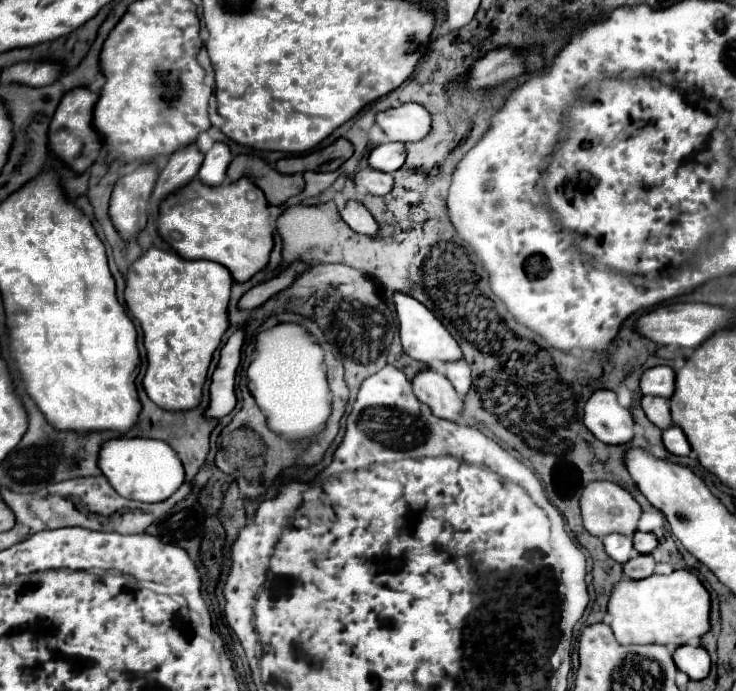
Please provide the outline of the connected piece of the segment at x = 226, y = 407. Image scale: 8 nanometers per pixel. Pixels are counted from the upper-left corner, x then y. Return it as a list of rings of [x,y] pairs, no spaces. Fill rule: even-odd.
[[[239,329],[229,337],[229,341],[221,349],[221,357],[209,385],[209,405],[203,413],[207,419],[221,419],[235,409],[237,397],[235,397],[233,377],[239,367],[243,341],[245,341],[245,331]]]

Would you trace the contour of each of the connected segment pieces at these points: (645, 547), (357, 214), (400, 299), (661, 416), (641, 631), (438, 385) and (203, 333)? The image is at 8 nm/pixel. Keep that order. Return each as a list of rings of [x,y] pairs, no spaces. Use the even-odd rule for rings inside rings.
[[[637,531],[637,533],[633,535],[633,545],[635,545],[635,549],[637,549],[639,553],[647,555],[647,553],[651,553],[651,551],[657,547],[657,537],[655,537],[655,533]]]
[[[353,199],[347,201],[347,203],[339,209],[339,213],[341,213],[341,219],[343,219],[353,231],[357,231],[357,233],[373,235],[373,233],[379,231],[375,219],[371,217],[371,213],[369,213],[369,211],[363,207],[363,203],[359,203],[359,201],[353,201]]]
[[[395,293],[395,307],[397,307],[397,317],[399,317],[399,335],[401,335],[401,345],[407,355],[421,363],[431,363],[431,361],[449,361],[449,359],[461,359],[461,349],[457,347],[457,341],[451,337],[451,333],[443,327],[443,323],[417,299],[405,293]]]
[[[645,395],[645,397],[641,399],[641,405],[643,405],[643,411],[645,411],[645,415],[649,417],[649,421],[655,423],[659,429],[665,429],[665,427],[671,427],[671,425],[673,425],[667,399]]]
[[[687,569],[671,575],[651,575],[639,581],[621,579],[613,589],[607,605],[611,629],[621,645],[699,645],[699,637],[709,629],[709,593],[701,581]]]
[[[423,369],[417,371],[411,383],[415,397],[429,405],[437,417],[449,421],[457,419],[457,413],[461,411],[461,397],[451,387],[449,379],[445,379],[445,375],[437,373],[437,369]]]
[[[157,247],[141,253],[125,275],[125,303],[141,321],[147,349],[143,389],[163,409],[191,409],[199,403],[207,369],[229,327],[227,303],[233,277],[215,261],[185,261],[175,251]]]

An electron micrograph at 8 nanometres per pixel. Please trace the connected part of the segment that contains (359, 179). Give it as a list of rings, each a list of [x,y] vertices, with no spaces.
[[[365,167],[355,173],[355,185],[371,195],[387,195],[393,189],[393,175]]]

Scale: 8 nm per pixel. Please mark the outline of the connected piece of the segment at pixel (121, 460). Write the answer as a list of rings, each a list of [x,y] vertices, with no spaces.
[[[115,437],[101,445],[99,461],[101,473],[109,479],[111,487],[125,499],[135,499],[143,503],[159,503],[169,499],[185,481],[183,465],[177,453],[159,439],[145,437]]]

